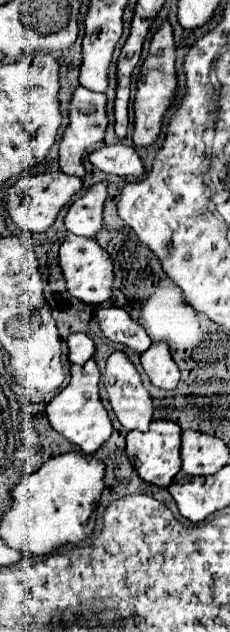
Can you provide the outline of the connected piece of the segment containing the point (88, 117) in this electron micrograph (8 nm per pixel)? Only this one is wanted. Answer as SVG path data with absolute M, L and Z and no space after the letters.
M78 86L76 92L72 94L72 102L70 102L70 124L66 126L62 142L60 142L58 164L60 164L60 170L64 174L72 174L72 176L78 176L78 178L86 176L82 158L88 152L88 148L98 146L104 140L106 126L108 126L108 118L106 118L106 94L98 94L98 92L92 92L88 88Z

